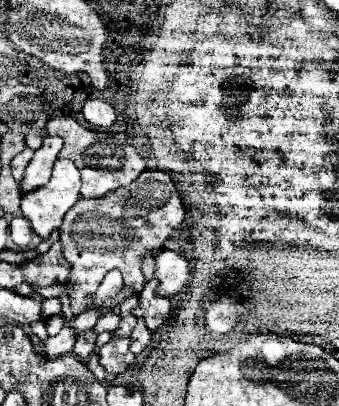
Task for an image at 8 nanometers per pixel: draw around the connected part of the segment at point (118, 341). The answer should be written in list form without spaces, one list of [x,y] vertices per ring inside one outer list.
[[[112,338],[108,344],[100,348],[100,364],[106,368],[106,372],[120,374],[134,362],[130,344],[130,338]]]

